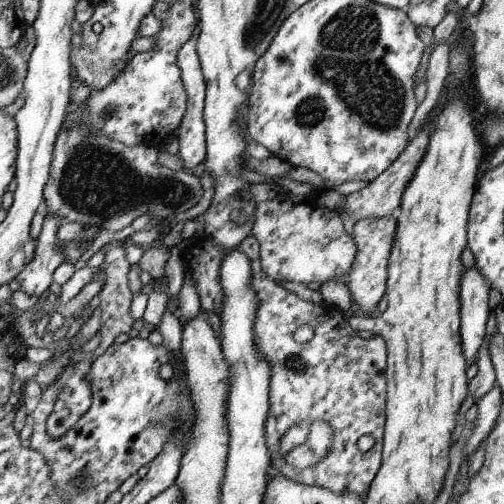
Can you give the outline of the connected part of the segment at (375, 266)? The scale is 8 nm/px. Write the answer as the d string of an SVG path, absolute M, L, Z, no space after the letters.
M385 216L375 219L360 219L354 223L352 237L357 245L357 256L346 283L352 300L358 305L359 314L368 316L370 312L376 310L376 306L382 300L387 289L387 264L395 239L397 219Z

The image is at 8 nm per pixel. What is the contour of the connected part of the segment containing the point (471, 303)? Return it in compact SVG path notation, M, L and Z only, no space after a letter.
M474 266L464 270L460 283L461 343L468 366L478 360L484 342L486 322L492 310L488 306L491 286Z

